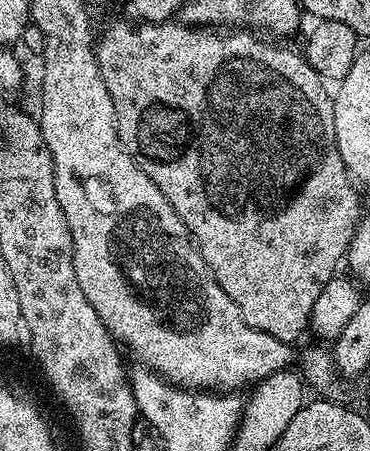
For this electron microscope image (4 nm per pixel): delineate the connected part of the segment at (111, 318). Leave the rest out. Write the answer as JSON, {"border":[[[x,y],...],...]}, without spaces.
{"border":[[[44,39],[40,77],[42,112],[37,112],[36,118],[48,153],[52,153],[56,201],[60,201],[64,217],[68,217],[72,233],[76,281],[115,340],[122,345],[127,343],[142,358],[139,360],[166,382],[206,393],[234,393],[242,389],[238,387],[249,388],[272,373],[287,370],[293,364],[290,362],[295,348],[260,329],[252,329],[240,317],[240,309],[220,289],[176,209],[172,209],[164,193],[160,193],[123,147],[118,136],[116,109],[112,97],[108,97],[108,85],[104,85],[97,54],[90,61],[74,61],[72,67],[64,65],[60,71],[50,71],[48,39]]]}

